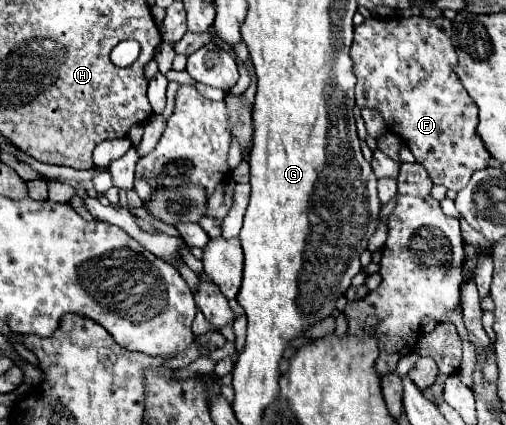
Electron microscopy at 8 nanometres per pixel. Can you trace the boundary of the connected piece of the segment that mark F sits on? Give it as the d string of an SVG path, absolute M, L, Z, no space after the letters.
M393 17L393 19L367 19L363 25L355 27L355 37L351 45L351 57L357 75L357 107L377 109L383 119L391 119L391 131L405 143L409 143L415 159L427 169L433 183L445 185L447 189L463 189L471 175L487 167L489 153L477 135L477 105L471 101L465 87L455 75L455 47L451 43L453 25L447 17L427 19L427 17Z

